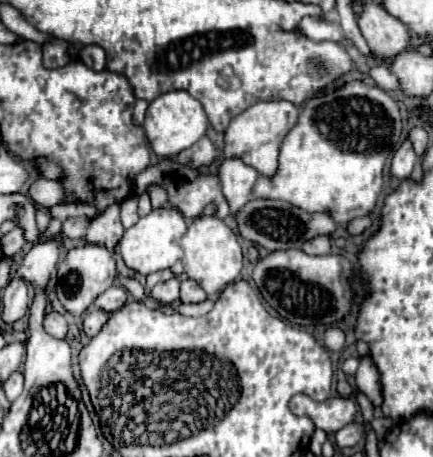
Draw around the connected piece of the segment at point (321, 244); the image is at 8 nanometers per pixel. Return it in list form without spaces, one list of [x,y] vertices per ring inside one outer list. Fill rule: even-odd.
[[[314,237],[302,245],[302,251],[308,255],[328,255],[330,253],[330,239],[328,237]]]

